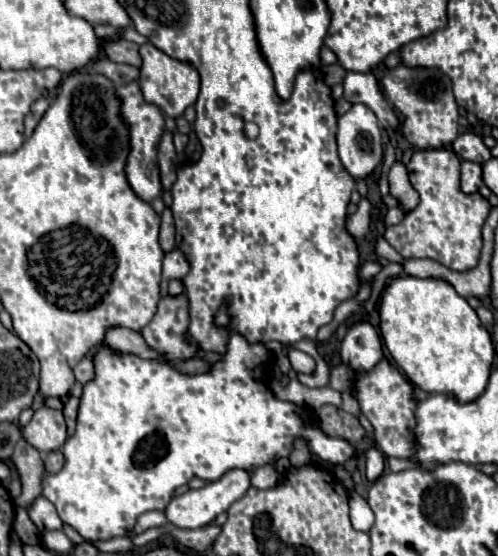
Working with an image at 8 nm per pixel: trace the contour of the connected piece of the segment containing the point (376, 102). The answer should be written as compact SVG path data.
M348 72L344 78L344 98L352 104L360 102L360 104L368 106L376 114L376 118L382 126L398 128L400 122L398 122L392 106L388 104L386 96L382 94L378 78L372 72L368 72L368 74Z

